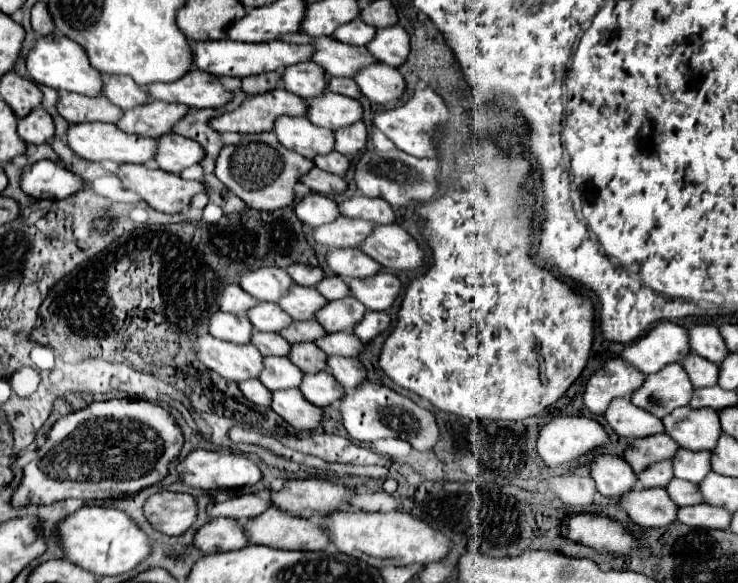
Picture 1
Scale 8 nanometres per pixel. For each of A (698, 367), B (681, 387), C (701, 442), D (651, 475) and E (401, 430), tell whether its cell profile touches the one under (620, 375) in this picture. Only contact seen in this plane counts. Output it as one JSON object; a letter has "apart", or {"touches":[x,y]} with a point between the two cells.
{"A":"apart","B":{"touches":[640,386]},"C":"apart","D":"apart","E":"apart"}

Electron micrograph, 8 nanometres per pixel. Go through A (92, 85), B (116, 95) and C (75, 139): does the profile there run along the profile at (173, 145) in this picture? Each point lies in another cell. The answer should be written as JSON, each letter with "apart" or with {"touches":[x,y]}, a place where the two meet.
{"A":"apart","B":"apart","C":{"touches":[156,150]}}

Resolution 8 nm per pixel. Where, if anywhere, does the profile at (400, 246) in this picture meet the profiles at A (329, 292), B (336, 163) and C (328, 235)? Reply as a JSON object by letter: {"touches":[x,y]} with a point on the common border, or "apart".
{"A":"apart","B":"apart","C":{"touches":[368,236]}}

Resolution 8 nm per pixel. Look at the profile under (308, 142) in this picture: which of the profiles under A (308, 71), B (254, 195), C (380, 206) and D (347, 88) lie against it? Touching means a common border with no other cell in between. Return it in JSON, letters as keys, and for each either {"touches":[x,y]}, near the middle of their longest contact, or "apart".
{"A":"apart","B":{"touches":[290,149]},"C":"apart","D":"apart"}

